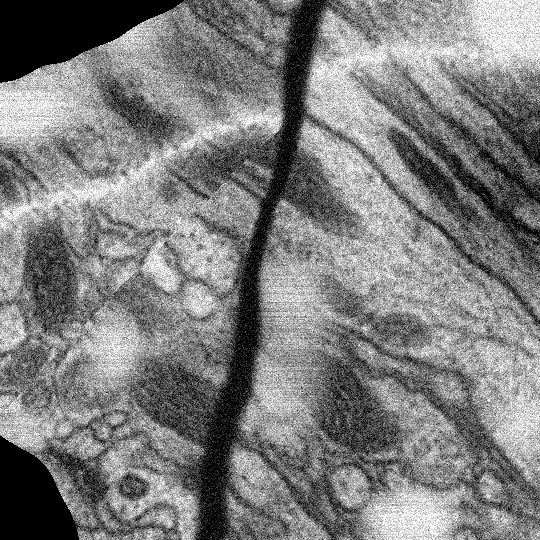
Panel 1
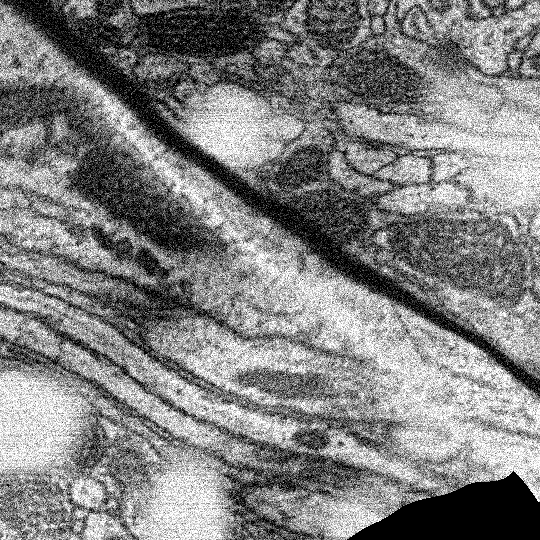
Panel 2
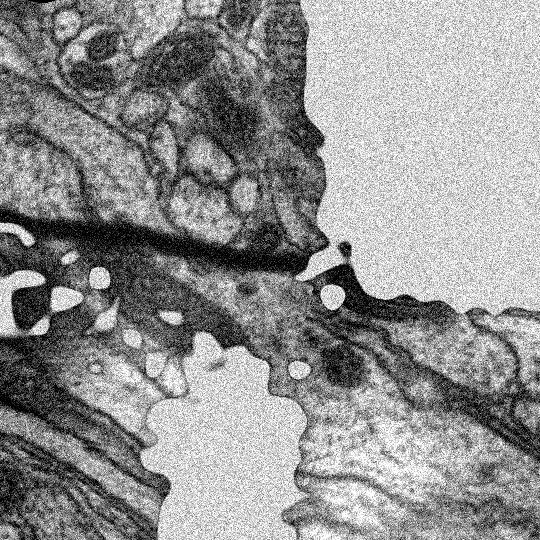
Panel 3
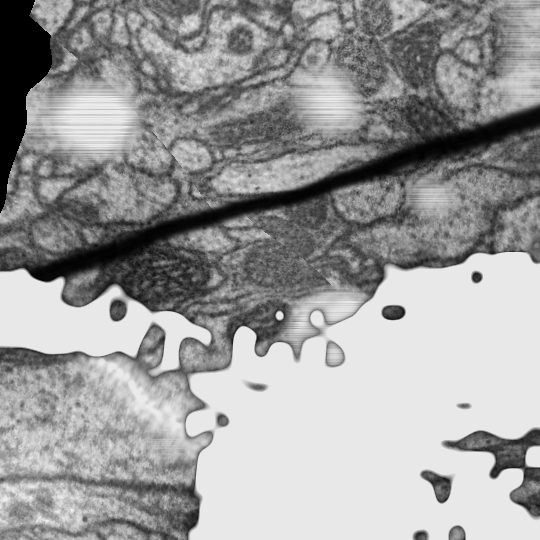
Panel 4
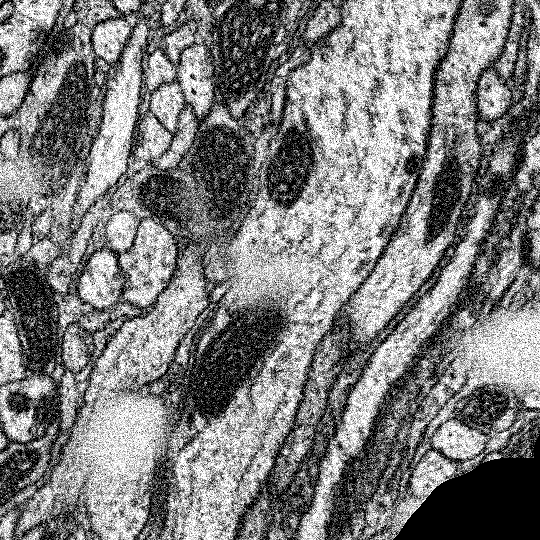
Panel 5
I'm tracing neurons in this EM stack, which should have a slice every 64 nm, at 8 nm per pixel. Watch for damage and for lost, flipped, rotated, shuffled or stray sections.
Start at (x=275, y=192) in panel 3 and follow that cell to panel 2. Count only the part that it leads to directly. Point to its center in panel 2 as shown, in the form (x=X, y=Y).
(x=362, y=185)

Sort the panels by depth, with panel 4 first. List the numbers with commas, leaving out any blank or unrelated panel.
4, 5, 2, 1, 3

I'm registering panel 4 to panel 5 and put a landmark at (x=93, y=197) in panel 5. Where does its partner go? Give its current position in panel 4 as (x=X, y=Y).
(x=330, y=163)

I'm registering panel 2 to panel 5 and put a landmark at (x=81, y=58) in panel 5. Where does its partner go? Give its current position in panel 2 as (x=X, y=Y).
(x=440, y=89)

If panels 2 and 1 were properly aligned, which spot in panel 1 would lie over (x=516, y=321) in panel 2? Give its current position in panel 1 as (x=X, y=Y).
(x=421, y=432)

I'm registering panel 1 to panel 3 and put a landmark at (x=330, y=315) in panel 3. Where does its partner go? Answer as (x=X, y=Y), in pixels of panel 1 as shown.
(x=328, y=334)

